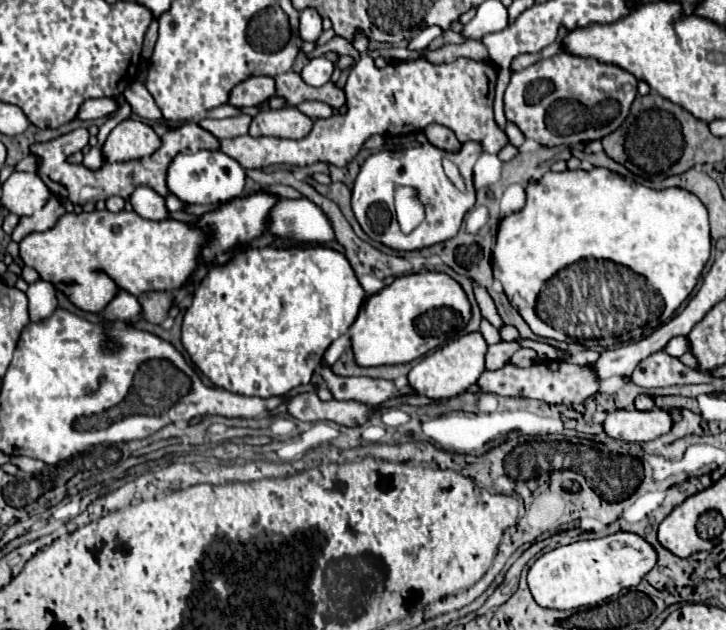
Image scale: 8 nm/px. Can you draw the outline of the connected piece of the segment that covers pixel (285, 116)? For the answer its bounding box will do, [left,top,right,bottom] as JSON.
[250,107,314,139]

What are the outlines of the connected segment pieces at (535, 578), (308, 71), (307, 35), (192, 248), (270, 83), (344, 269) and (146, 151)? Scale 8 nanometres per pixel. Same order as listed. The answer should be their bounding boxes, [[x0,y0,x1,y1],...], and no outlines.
[[528,531,656,609],[302,57,334,87],[300,7,322,41],[20,211,206,295],[228,77,274,107],[182,245,366,397],[102,119,160,161]]

